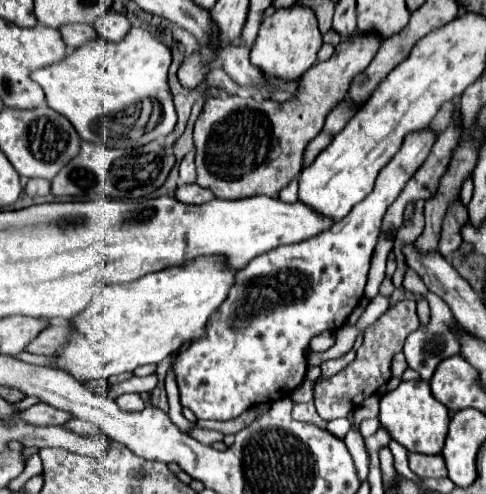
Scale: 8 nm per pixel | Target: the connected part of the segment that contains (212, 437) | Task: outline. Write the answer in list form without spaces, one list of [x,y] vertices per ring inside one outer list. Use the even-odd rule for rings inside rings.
[[[194,426],[192,430],[188,430],[188,436],[192,436],[194,440],[202,442],[202,444],[214,444],[214,442],[220,442],[224,438],[224,434],[216,432],[216,430],[206,430],[206,428],[200,428],[200,426]]]

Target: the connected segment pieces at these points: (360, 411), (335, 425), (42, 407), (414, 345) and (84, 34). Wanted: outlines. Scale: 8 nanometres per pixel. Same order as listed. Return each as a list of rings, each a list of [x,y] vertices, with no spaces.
[[[375,393],[374,395],[364,400],[362,404],[358,406],[358,408],[355,408],[354,420],[355,420],[355,426],[357,428],[359,428],[360,423],[364,419],[378,417],[380,398],[381,395]]]
[[[346,418],[332,420],[332,422],[328,422],[326,430],[328,430],[330,434],[334,434],[336,438],[344,438],[344,436],[348,434],[348,430],[350,430],[350,420],[346,420]]]
[[[40,402],[36,406],[30,406],[28,410],[20,410],[18,418],[24,422],[30,422],[34,426],[50,426],[50,424],[66,424],[74,416],[66,410],[60,410],[60,408],[54,408],[50,404]]]
[[[428,294],[426,296],[428,302],[430,302],[430,322],[426,326],[420,326],[416,332],[412,332],[404,344],[404,356],[406,356],[406,362],[412,370],[416,370],[422,380],[430,380],[436,366],[450,358],[450,356],[456,356],[460,352],[460,340],[458,336],[454,334],[454,330],[458,328],[454,316],[452,316],[452,310],[448,308],[448,304],[436,296],[436,294]]]
[[[66,24],[60,28],[60,34],[68,48],[78,48],[80,44],[86,44],[98,36],[90,24]]]

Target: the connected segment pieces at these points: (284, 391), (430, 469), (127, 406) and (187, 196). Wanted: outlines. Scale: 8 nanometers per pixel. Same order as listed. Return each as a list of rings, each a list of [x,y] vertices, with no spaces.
[[[428,128],[416,134],[408,134],[400,152],[396,152],[396,156],[380,170],[370,196],[358,202],[328,232],[296,244],[276,246],[270,252],[256,256],[256,260],[252,260],[248,268],[236,272],[226,300],[208,318],[208,324],[204,328],[206,334],[192,340],[192,344],[184,352],[178,352],[178,358],[172,366],[180,392],[180,404],[184,408],[190,408],[198,420],[232,420],[250,406],[268,404],[290,396],[290,392],[294,392],[304,382],[308,370],[308,362],[304,358],[310,338],[326,330],[336,332],[346,324],[348,316],[358,306],[360,298],[364,296],[366,274],[386,208],[396,200],[404,184],[410,180],[410,176],[416,174],[420,164],[424,164],[424,156],[428,154],[428,148],[432,148],[434,140],[436,136]]]
[[[408,454],[408,464],[410,470],[420,476],[420,478],[444,478],[446,468],[444,468],[444,458],[440,454],[436,456],[426,456],[426,454]]]
[[[122,394],[122,396],[116,398],[116,404],[126,412],[136,412],[136,410],[146,406],[144,400],[140,398],[140,394]]]
[[[180,184],[178,190],[176,190],[176,198],[186,202],[186,204],[204,204],[204,202],[210,202],[214,196],[212,190],[208,188],[202,188],[198,184]]]

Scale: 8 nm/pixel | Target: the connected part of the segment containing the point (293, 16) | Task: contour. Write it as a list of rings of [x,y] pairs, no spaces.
[[[292,6],[280,8],[276,14],[264,18],[258,38],[250,50],[250,62],[262,70],[266,78],[280,78],[286,82],[300,80],[302,74],[316,64],[316,54],[322,46],[322,34],[316,28],[316,16],[310,8]]]

